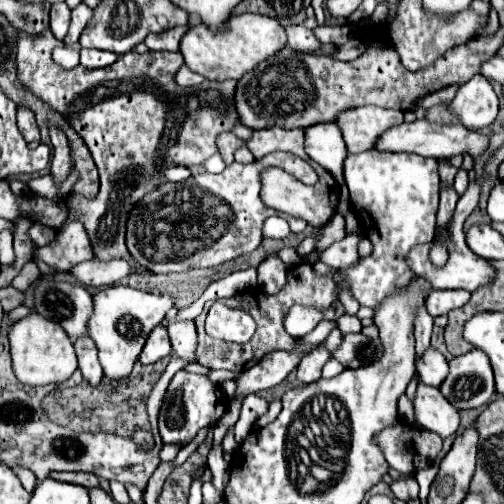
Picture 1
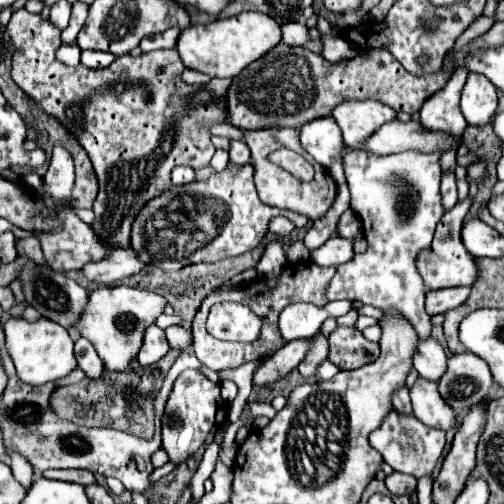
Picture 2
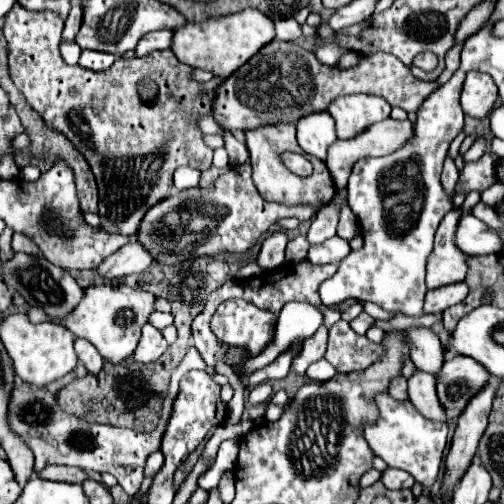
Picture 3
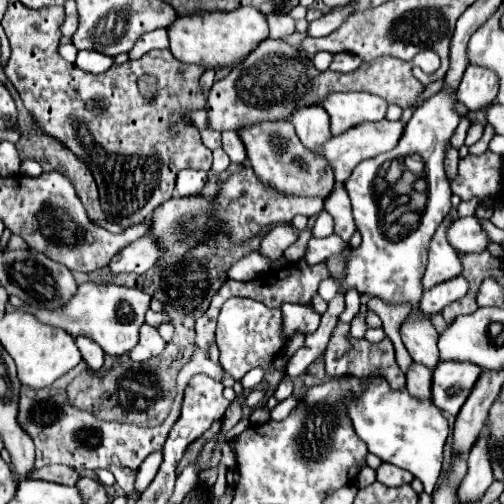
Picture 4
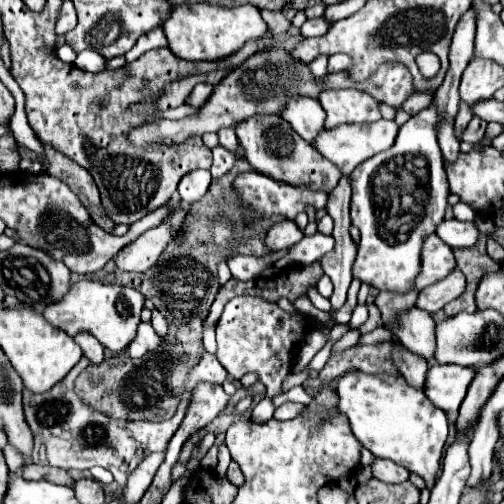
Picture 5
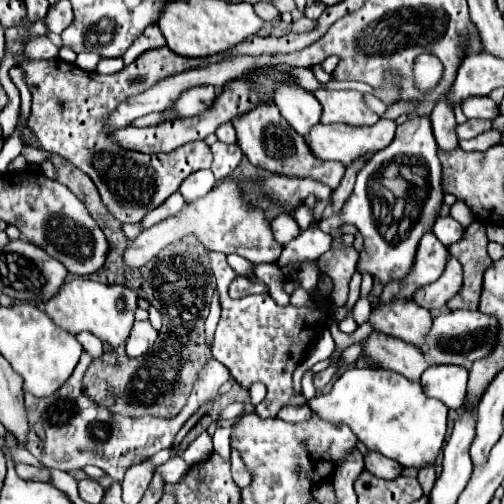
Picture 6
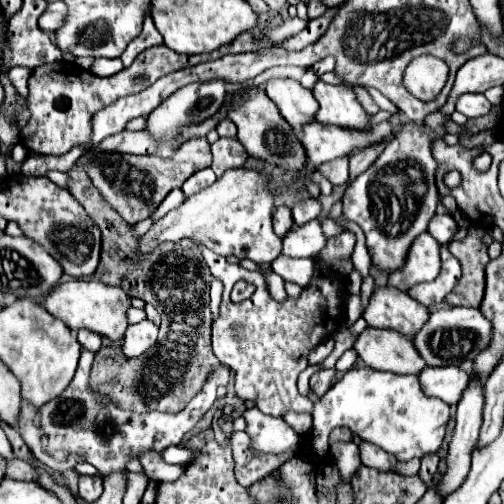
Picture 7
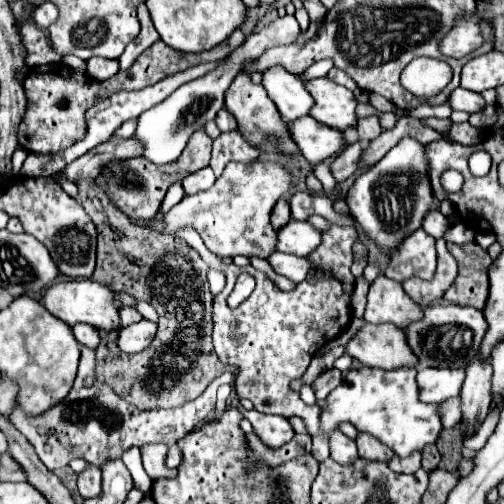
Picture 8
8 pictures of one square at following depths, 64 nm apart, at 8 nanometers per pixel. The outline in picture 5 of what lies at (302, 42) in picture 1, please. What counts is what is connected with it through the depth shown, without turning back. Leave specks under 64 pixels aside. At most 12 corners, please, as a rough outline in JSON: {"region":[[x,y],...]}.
{"region":[[262,12],[272,34],[286,32],[292,22],[282,12]]}

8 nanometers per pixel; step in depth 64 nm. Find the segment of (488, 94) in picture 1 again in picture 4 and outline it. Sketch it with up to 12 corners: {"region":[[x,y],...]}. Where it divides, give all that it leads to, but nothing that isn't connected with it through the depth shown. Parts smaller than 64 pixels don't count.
{"region":[[468,66],[458,100],[478,112],[496,100],[494,72]]}

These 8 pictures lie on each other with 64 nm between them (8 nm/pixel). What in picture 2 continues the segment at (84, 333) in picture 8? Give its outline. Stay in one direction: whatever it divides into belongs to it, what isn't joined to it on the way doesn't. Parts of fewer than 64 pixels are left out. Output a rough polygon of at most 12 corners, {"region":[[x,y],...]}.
{"region":[[78,338],[78,366],[90,380],[98,380],[104,364],[86,338]]}

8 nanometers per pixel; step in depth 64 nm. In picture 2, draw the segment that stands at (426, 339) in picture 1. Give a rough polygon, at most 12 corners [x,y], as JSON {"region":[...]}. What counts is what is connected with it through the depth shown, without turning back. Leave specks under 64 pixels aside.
{"region":[[440,154],[344,156],[368,250],[328,300],[430,336],[416,256],[444,208]]}

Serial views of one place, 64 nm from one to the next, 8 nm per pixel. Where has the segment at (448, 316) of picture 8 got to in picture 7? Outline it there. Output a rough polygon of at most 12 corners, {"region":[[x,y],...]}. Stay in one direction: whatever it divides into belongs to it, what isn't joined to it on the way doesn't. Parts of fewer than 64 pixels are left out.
{"region":[[440,308],[414,338],[428,366],[462,366],[488,348],[478,308]]}

